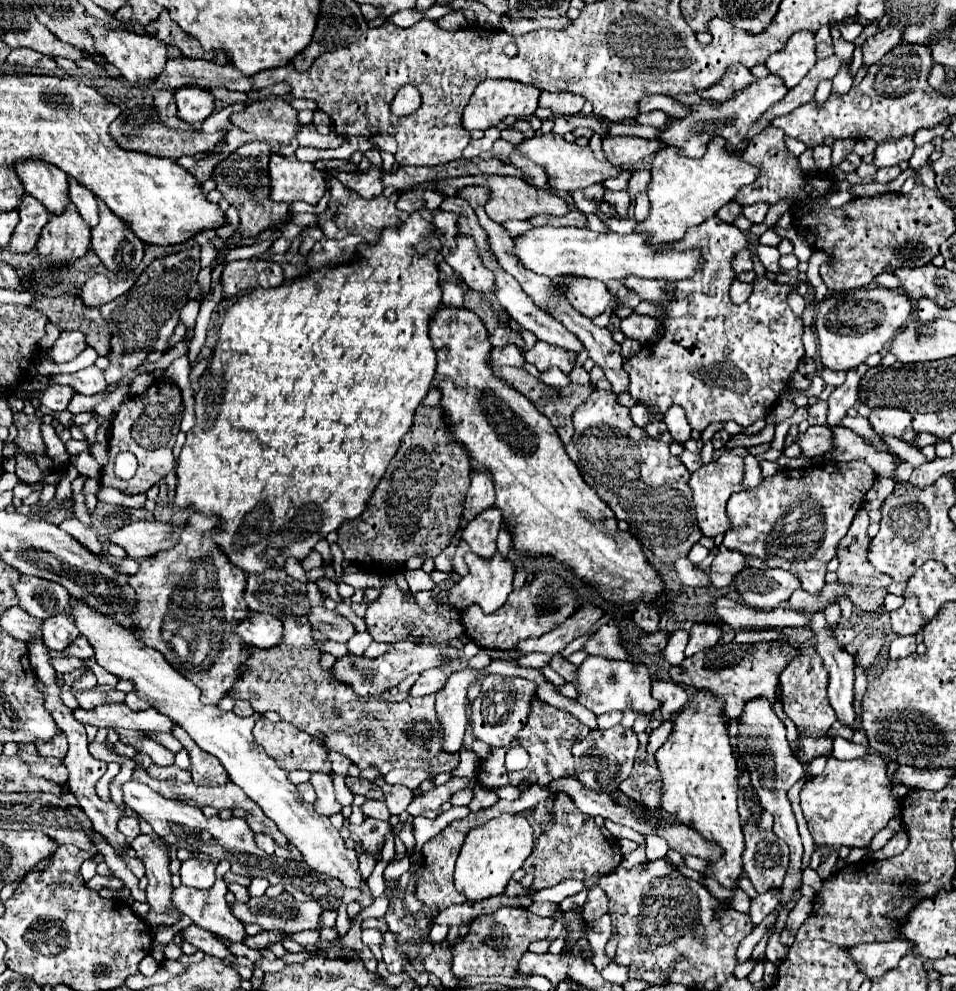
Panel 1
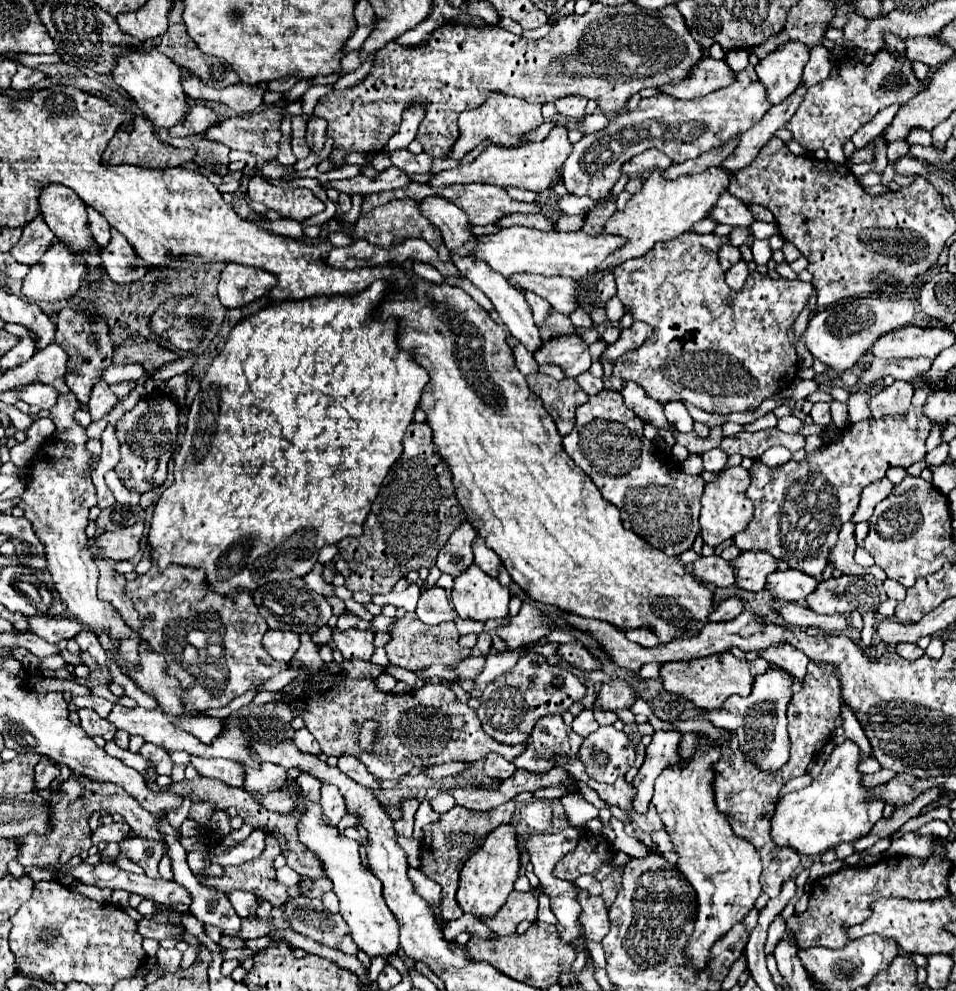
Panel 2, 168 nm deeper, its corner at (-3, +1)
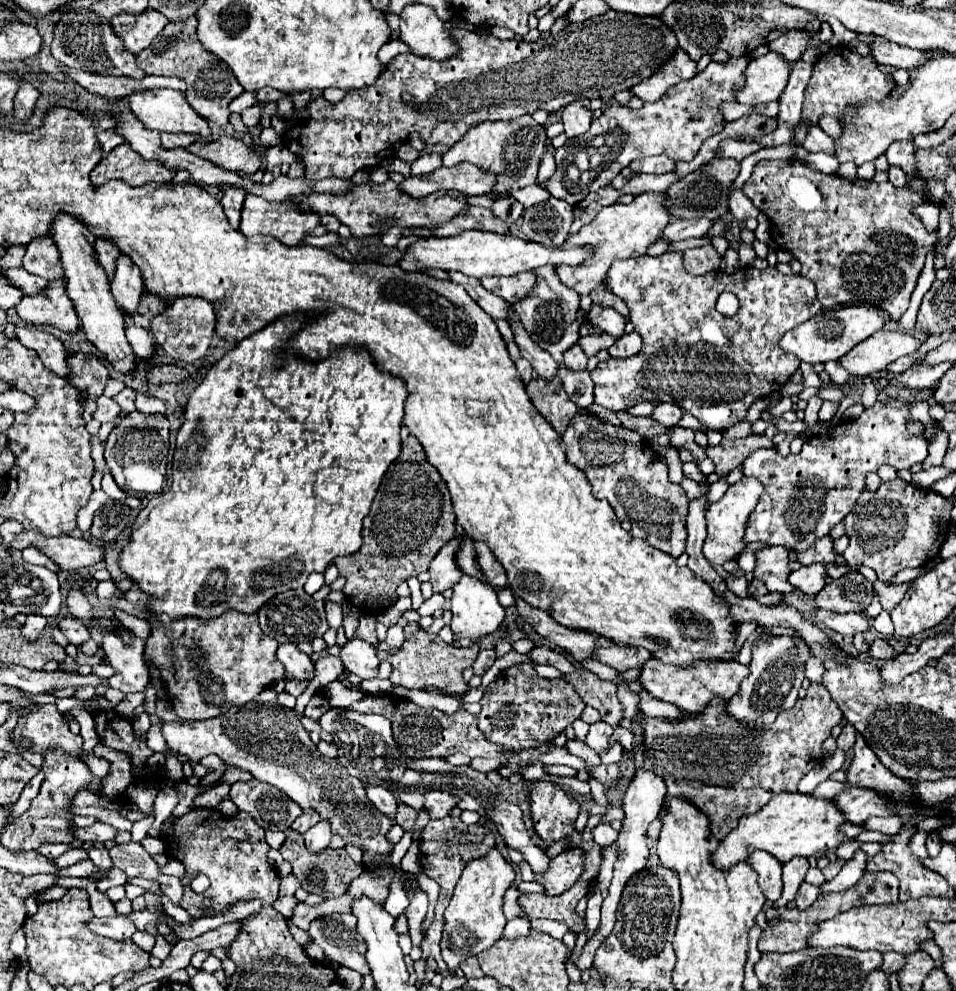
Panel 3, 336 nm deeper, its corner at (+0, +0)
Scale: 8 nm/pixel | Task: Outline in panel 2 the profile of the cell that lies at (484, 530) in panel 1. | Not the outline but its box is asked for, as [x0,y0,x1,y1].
[473,537,501,577]

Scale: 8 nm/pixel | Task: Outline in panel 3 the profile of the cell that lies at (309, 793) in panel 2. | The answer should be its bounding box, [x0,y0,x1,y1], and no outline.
[294,808,320,832]

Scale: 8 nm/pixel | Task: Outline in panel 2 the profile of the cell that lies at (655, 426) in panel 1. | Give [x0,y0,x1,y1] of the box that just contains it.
[681,455,703,475]

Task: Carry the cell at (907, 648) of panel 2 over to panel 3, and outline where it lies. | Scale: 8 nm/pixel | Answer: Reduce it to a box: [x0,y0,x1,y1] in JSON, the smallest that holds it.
[870,640,894,660]

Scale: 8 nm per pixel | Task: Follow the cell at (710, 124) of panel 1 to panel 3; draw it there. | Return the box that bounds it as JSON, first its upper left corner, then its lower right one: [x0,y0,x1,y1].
[546,56,748,206]

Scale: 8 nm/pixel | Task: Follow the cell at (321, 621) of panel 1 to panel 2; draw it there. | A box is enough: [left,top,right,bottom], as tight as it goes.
[333,629,375,661]

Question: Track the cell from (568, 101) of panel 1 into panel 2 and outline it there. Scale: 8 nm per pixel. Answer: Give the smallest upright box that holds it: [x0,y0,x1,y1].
[555,95,587,123]

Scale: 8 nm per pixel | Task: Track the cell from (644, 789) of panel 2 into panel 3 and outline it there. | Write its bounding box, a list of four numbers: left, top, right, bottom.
[576,768,666,970]

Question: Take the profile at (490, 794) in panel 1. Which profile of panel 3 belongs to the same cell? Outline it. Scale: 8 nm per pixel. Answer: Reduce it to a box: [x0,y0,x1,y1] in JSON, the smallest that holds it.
[424,790,458,818]

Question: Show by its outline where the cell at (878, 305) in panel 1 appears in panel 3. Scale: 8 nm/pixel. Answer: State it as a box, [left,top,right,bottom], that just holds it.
[780,306,884,364]

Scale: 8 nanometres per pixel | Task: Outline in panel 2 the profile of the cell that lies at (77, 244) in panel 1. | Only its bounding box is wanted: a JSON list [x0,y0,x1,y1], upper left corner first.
[23,241,85,303]

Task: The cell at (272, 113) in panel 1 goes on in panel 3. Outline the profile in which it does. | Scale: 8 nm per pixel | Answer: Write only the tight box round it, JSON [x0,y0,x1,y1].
[188,136,262,174]

